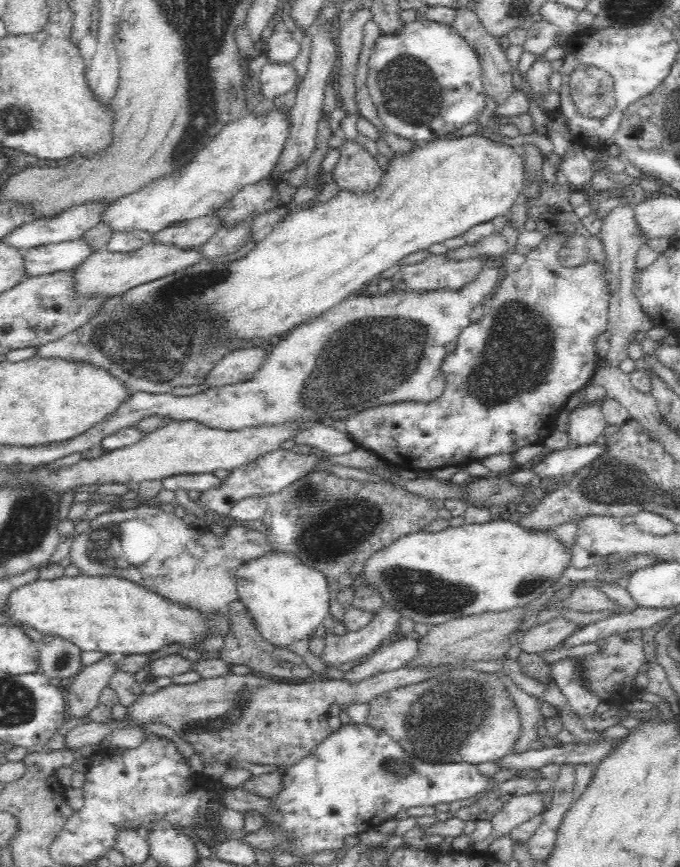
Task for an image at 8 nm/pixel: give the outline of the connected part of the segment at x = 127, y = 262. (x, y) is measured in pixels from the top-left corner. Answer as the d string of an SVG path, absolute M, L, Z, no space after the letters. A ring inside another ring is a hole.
M152 242L138 248L138 250L114 252L114 251L94 251L86 262L82 262L77 270L77 286L78 293L84 295L98 293L112 297L120 295L134 287L150 283L170 274L195 266L204 260L203 246L196 248L183 248L177 244L161 244L160 242Z

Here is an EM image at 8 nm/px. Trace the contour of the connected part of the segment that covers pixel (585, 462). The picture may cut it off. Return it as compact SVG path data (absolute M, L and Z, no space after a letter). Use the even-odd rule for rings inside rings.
M608 443L572 445L562 450L547 451L544 458L529 469L532 475L540 478L564 479L581 468L588 467L594 460L610 452Z

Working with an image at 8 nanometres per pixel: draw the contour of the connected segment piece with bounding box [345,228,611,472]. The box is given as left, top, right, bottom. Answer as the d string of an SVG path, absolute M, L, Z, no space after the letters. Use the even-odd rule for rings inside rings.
M552 230L552 234L548 234L543 238L542 242L534 248L529 254L526 254L525 262L515 272L503 273L500 278L499 285L493 294L484 302L484 312L482 316L471 322L462 329L462 332L456 339L456 350L452 350L448 356L444 358L441 371L445 376L445 385L442 394L439 394L431 401L416 401L416 399L402 399L389 403L378 403L376 406L369 406L364 410L346 416L346 430L350 433L350 437L358 443L358 446L366 450L374 452L380 459L388 464L400 468L409 469L415 472L429 471L440 469L447 466L465 466L470 462L479 461L494 454L505 454L518 450L522 446L528 444L543 445L544 439L556 429L556 417L560 413L565 398L573 392L580 390L591 381L598 364L600 356L596 354L596 342L598 336L610 327L609 324L609 308L610 308L610 288L609 288L609 266L607 260L604 263L600 261L588 261L574 268L566 268L559 260L559 253L568 242L574 238L576 232L563 232L562 230Z

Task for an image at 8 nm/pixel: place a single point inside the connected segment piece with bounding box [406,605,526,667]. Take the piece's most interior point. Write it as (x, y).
(484, 636)

